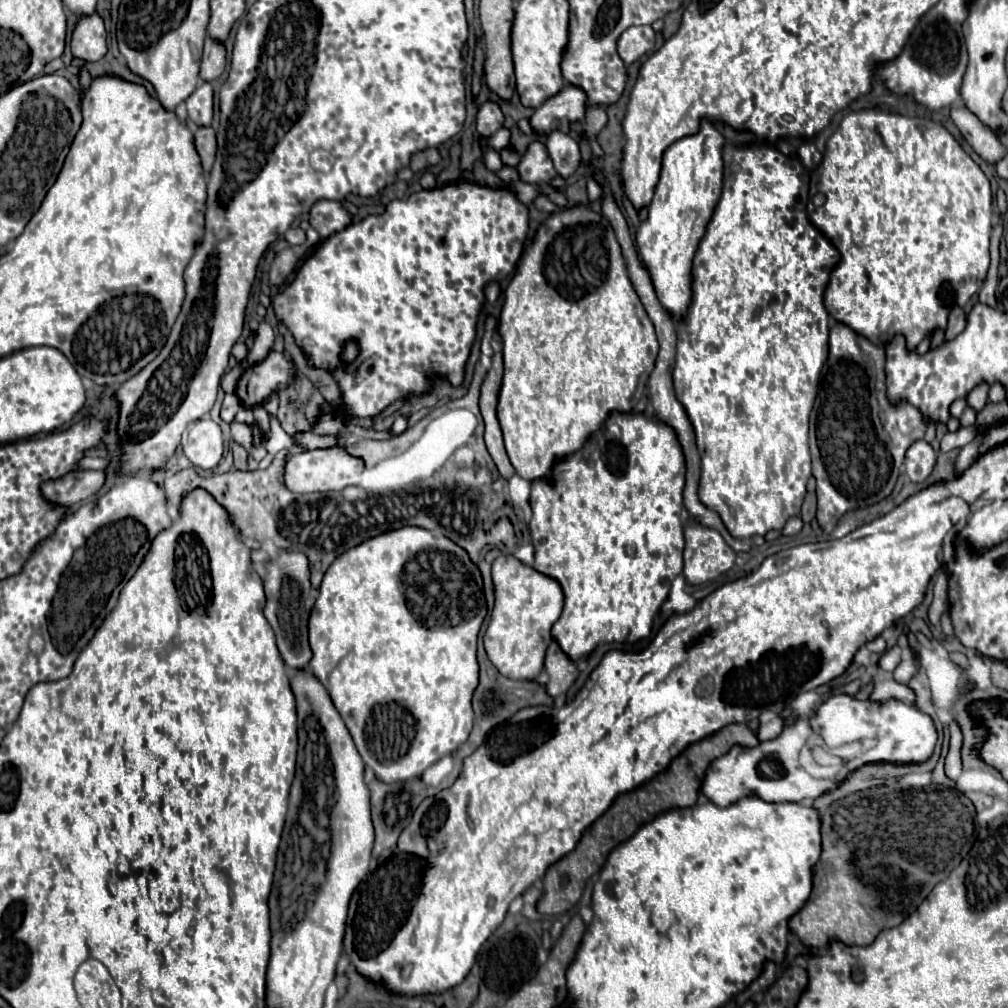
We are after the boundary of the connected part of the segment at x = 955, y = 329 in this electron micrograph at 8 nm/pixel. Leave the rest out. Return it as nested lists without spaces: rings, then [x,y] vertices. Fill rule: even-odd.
[[[956,305],[956,307],[950,311],[948,329],[946,329],[946,339],[956,337],[960,331],[964,331],[964,327],[966,327],[966,311]]]

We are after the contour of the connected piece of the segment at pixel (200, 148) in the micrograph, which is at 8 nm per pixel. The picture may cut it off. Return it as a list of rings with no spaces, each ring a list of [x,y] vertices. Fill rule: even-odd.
[[[198,127],[194,133],[194,145],[196,151],[202,159],[202,167],[204,173],[210,173],[212,163],[214,163],[214,155],[216,155],[216,135],[212,127]]]

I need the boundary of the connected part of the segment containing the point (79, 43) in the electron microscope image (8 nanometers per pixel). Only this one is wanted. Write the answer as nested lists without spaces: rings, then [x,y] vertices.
[[[98,13],[80,17],[76,31],[72,35],[72,55],[84,61],[100,61],[108,47],[106,47],[106,29],[104,21],[98,17]]]

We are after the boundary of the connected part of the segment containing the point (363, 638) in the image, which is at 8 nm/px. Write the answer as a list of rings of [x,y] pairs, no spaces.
[[[402,527],[400,531],[390,531],[388,535],[378,535],[376,539],[364,541],[360,547],[352,547],[352,551],[346,551],[344,555],[338,555],[332,567],[324,573],[318,599],[312,607],[308,629],[310,629],[310,649],[312,659],[308,667],[312,673],[320,679],[320,683],[328,689],[340,717],[344,719],[356,749],[366,763],[374,771],[374,775],[384,783],[396,783],[396,781],[408,781],[414,777],[420,777],[424,769],[434,765],[446,755],[452,755],[470,735],[472,729],[472,691],[476,689],[478,679],[478,661],[476,661],[476,639],[482,625],[482,619],[486,617],[486,601],[482,589],[482,577],[476,565],[468,559],[468,553],[450,539],[444,539],[442,535],[434,535],[432,531],[424,531],[420,527]]]

